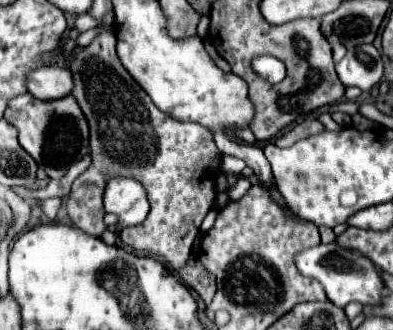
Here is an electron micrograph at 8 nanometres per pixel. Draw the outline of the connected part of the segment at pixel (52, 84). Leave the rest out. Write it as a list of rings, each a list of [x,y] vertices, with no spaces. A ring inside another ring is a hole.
[[[60,65],[38,67],[26,73],[26,87],[38,99],[58,99],[72,91],[72,75]]]

